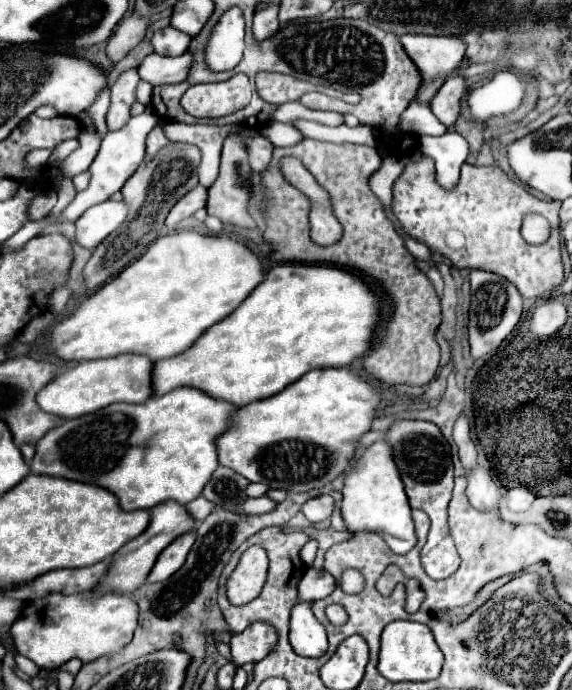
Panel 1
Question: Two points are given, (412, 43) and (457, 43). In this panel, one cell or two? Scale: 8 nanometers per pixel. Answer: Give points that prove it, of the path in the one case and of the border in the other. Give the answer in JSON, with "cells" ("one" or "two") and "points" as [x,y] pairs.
{"cells":"one","points":[[434,45]]}

